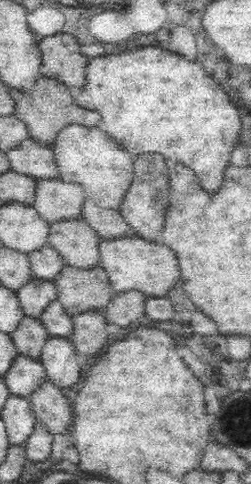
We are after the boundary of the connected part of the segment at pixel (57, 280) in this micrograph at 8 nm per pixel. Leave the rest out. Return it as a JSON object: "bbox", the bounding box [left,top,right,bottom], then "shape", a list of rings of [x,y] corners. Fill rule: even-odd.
{"bbox":[52,264,115,316],"shape":[[[63,264],[52,282],[56,289],[56,300],[70,316],[88,309],[101,310],[115,292],[108,283],[102,267],[77,269]]]}

